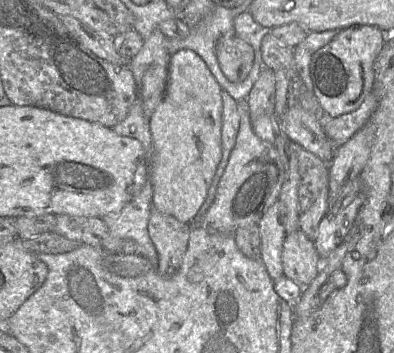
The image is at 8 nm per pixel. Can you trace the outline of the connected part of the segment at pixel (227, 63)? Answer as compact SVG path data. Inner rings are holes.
M221 36L215 45L221 71L231 82L241 82L249 74L254 60L250 44L236 36Z

